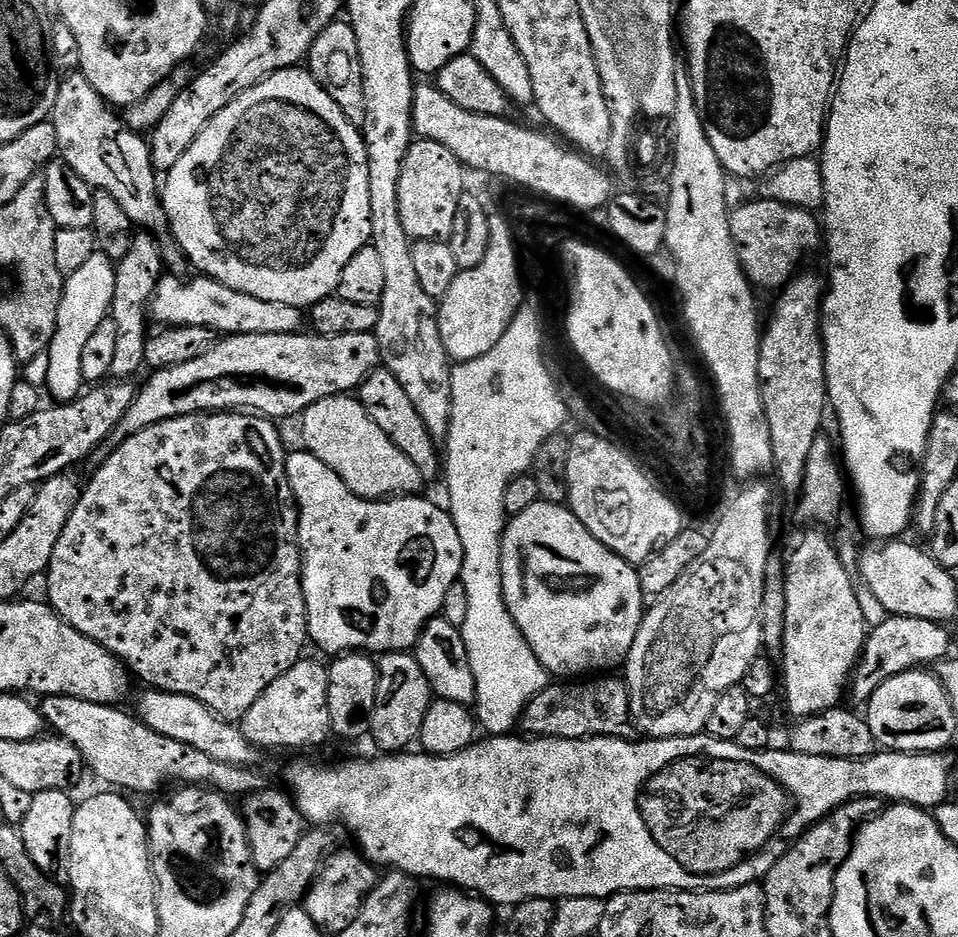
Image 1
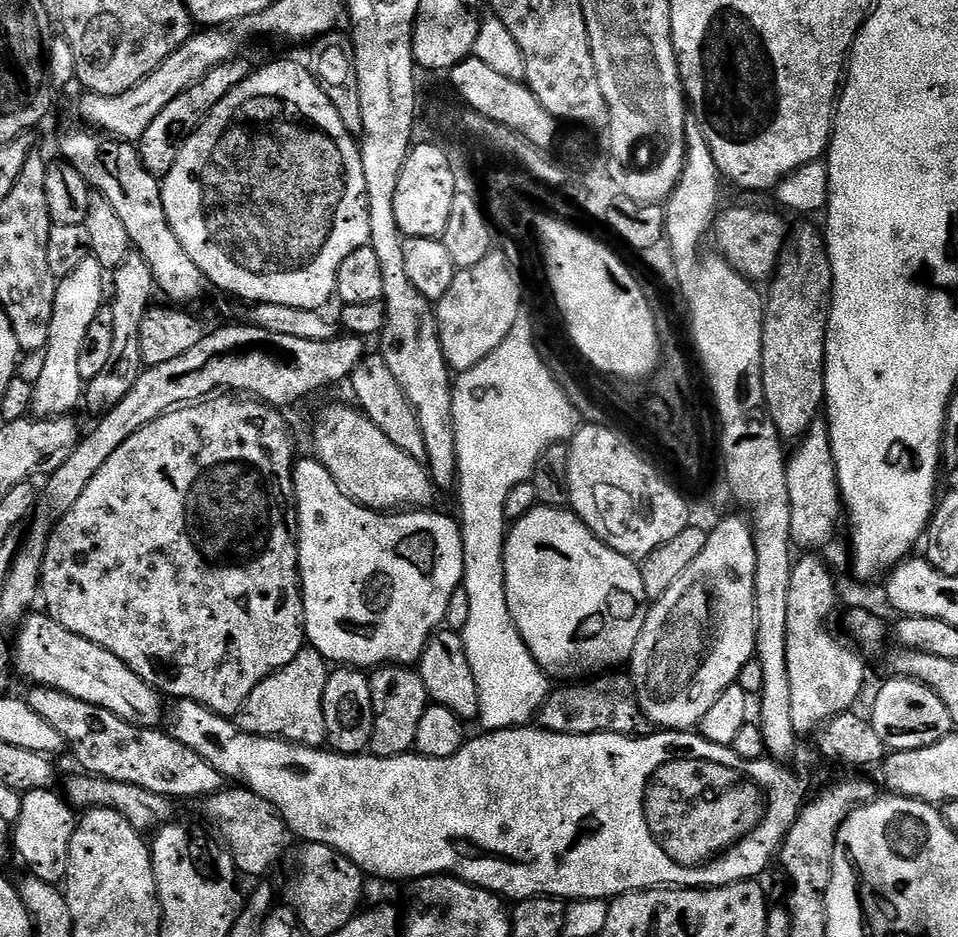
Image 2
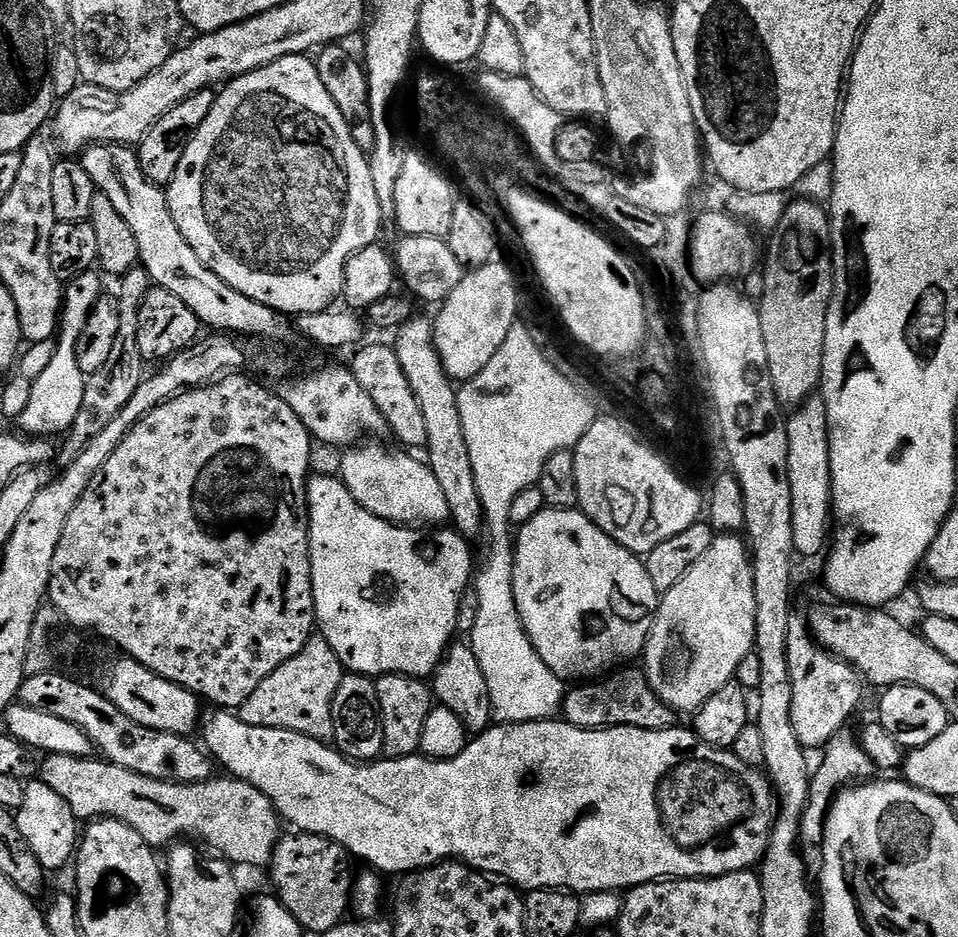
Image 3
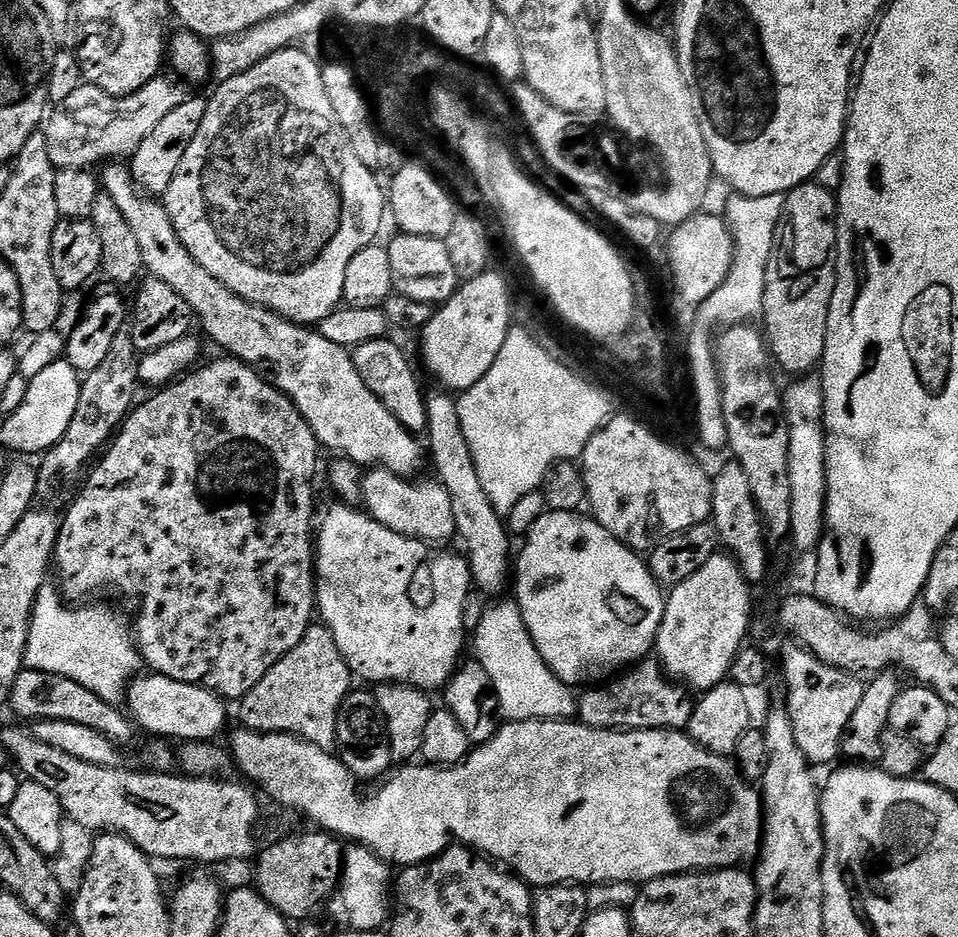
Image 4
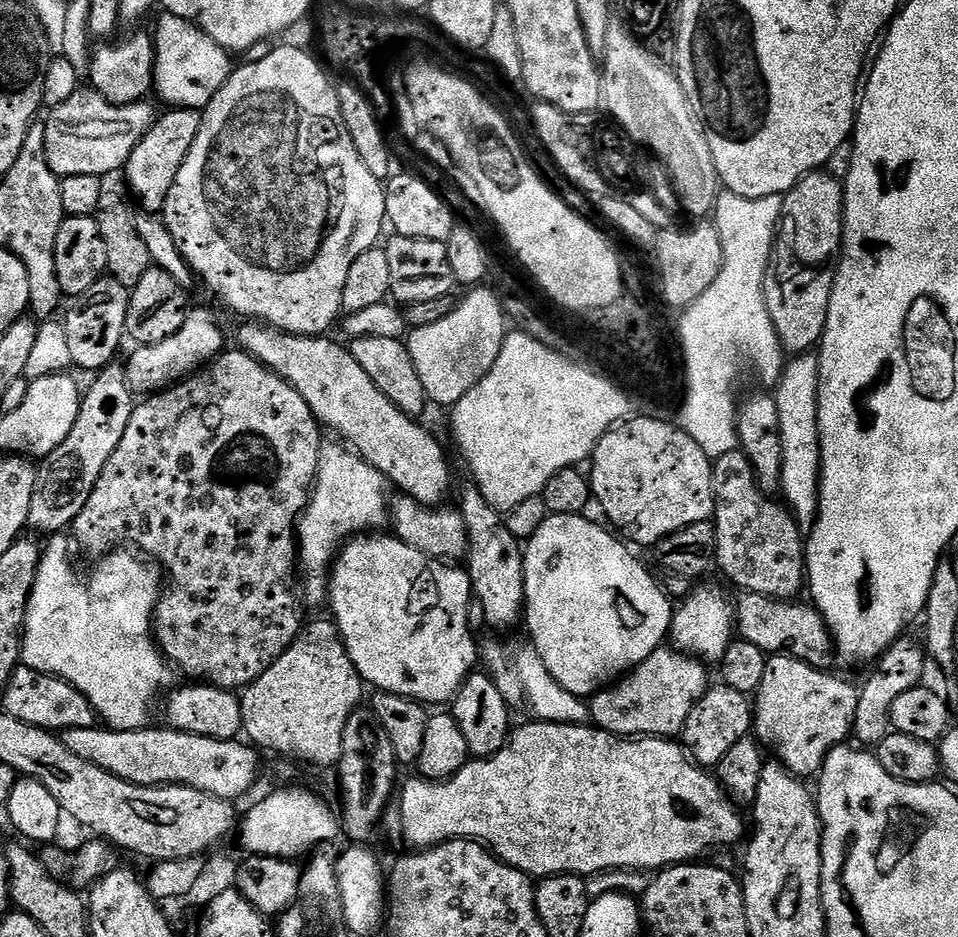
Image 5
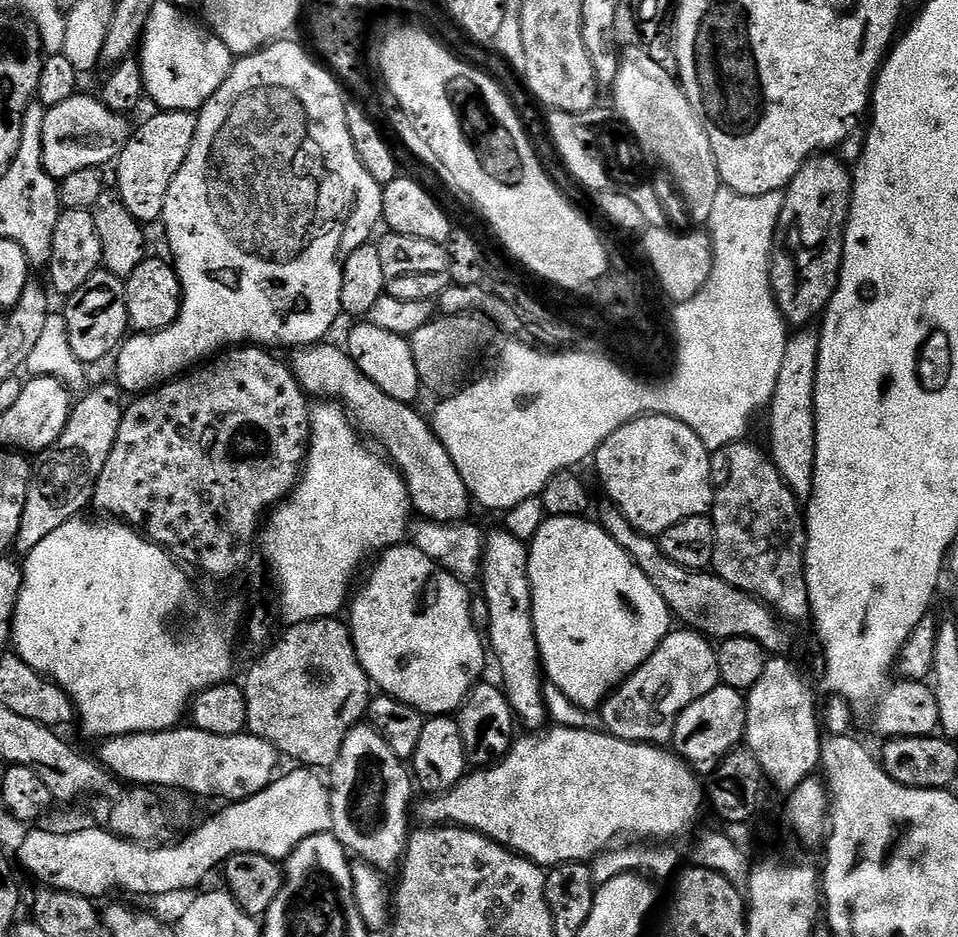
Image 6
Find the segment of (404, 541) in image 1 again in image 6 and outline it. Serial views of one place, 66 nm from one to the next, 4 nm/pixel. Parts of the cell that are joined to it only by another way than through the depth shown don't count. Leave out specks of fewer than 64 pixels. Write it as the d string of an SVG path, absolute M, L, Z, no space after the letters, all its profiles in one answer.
M408 542L397 544L396 547L379 553L375 564L376 569L369 574L368 581L364 584L364 589L362 589L360 593L357 591L355 595L351 597L350 611L346 616L347 623L352 629L354 650L358 654L358 662L362 666L362 670L366 670L369 681L371 681L383 695L392 696L396 700L406 702L406 706L414 706L418 711L424 713L425 717L452 716L453 714L459 713L460 709L464 707L464 702L468 699L468 695L472 692L472 689L481 683L483 676L480 675L484 672L484 652L486 656L485 637L476 629L474 622L470 618L470 592L464 589L467 588L465 581L449 574L442 566L438 566L433 560L426 558L426 554L422 550L418 550Z

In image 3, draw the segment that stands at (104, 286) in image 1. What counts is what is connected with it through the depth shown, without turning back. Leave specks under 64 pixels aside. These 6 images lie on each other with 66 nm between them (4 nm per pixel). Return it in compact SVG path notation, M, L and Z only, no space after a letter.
M95 271L87 272L71 280L64 288L64 307L60 314L54 358L50 358L50 366L46 366L46 370L42 370L42 374L38 374L38 378L32 381L30 402L26 405L26 410L22 410L18 421L21 433L36 438L52 438L55 437L55 432L67 433L72 427L74 418L78 418L86 377L84 371L78 366L76 346L82 326L90 318L93 306L100 301L102 289L100 289L99 279L101 280L101 277Z

